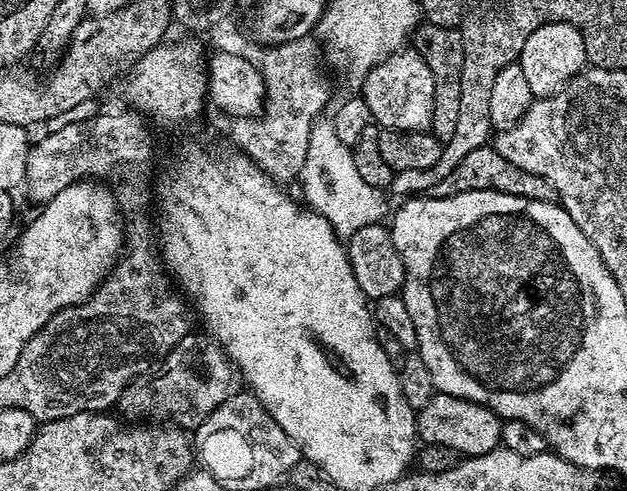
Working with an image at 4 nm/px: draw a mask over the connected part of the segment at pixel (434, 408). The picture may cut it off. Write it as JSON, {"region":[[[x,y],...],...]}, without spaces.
{"region":[[[430,395],[423,407],[416,409],[416,439],[422,445],[434,444],[447,450],[455,450],[458,457],[468,458],[487,454],[492,448],[498,447],[501,441],[502,419],[489,408],[470,400],[454,396]]]}

